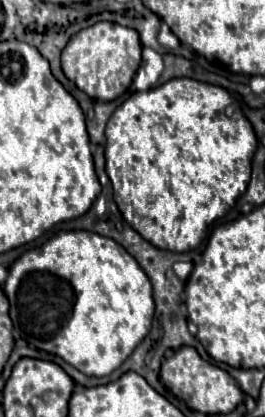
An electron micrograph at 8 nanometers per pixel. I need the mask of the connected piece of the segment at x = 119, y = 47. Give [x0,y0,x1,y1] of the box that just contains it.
[61,21,141,101]

